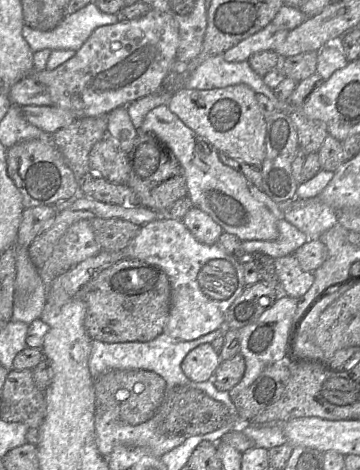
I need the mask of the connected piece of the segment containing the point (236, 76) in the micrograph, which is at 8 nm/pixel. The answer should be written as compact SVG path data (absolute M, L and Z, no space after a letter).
M222 54L211 56L196 67L190 73L184 88L210 90L236 84L245 84L256 94L267 96L276 111L290 113L294 110L290 101L282 102L277 99L274 90L264 83L262 76L252 70L248 60L228 62Z

